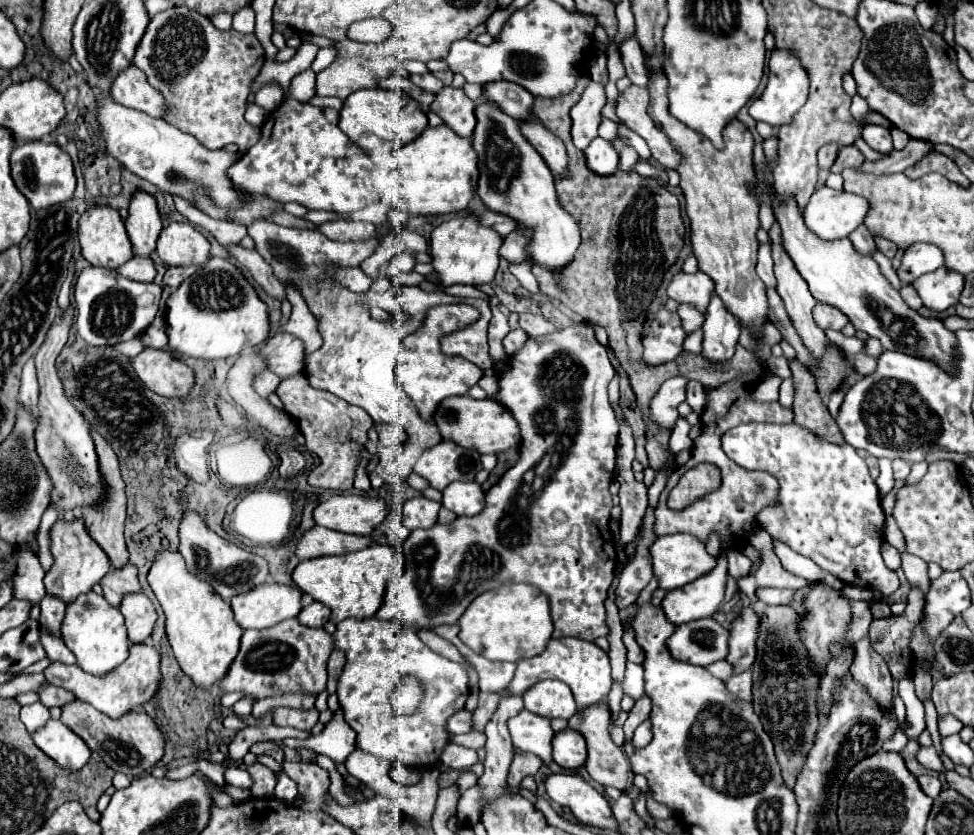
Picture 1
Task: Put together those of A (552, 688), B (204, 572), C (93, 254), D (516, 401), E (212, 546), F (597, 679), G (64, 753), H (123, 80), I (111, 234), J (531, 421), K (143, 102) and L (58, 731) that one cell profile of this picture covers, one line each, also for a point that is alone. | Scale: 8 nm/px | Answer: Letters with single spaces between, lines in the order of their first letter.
A
B E
C I
D J
F
G L
H K

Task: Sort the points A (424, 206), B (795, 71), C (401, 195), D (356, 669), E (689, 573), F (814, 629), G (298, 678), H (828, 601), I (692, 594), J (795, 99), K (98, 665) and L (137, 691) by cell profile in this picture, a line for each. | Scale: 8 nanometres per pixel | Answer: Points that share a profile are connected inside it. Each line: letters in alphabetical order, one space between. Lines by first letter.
A C
B J
D
E
F H
G
I
K
L

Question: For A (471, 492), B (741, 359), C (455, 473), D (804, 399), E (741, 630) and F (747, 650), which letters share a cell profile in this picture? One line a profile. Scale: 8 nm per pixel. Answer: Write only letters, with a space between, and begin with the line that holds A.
A
B
C
D
E F

